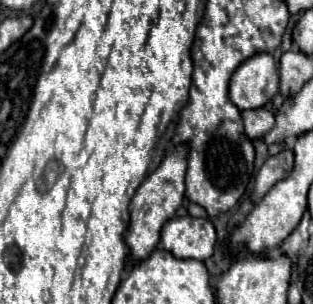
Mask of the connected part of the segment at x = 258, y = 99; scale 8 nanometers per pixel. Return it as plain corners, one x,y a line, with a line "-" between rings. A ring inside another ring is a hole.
256,54
242,62
230,80
230,100
238,110
270,104
278,92
278,68
272,54

